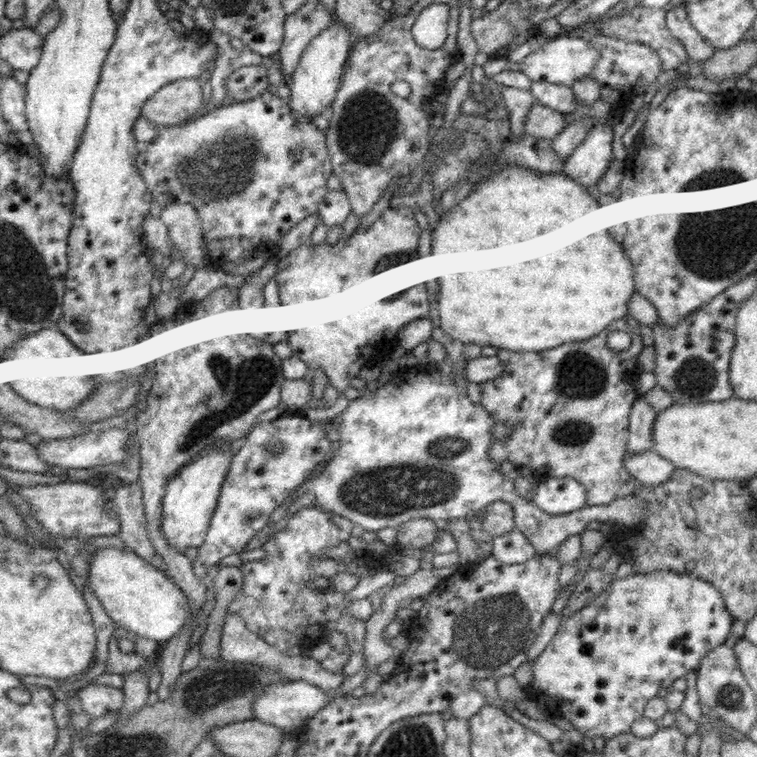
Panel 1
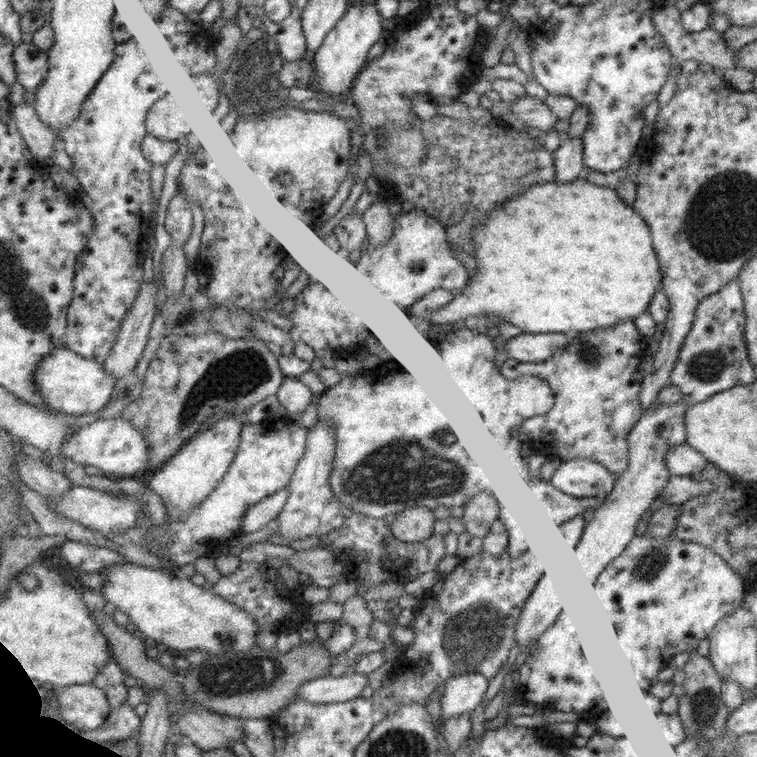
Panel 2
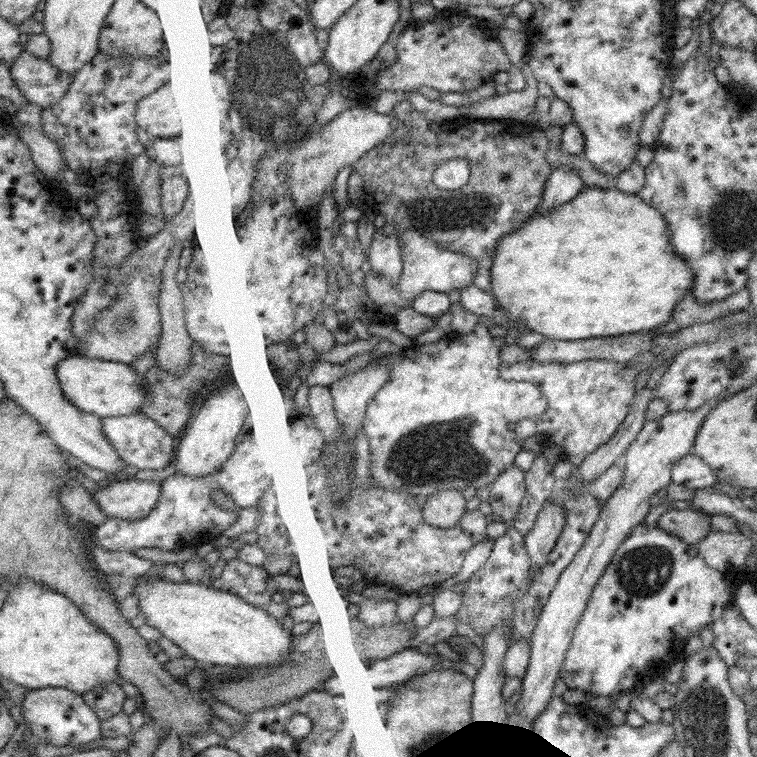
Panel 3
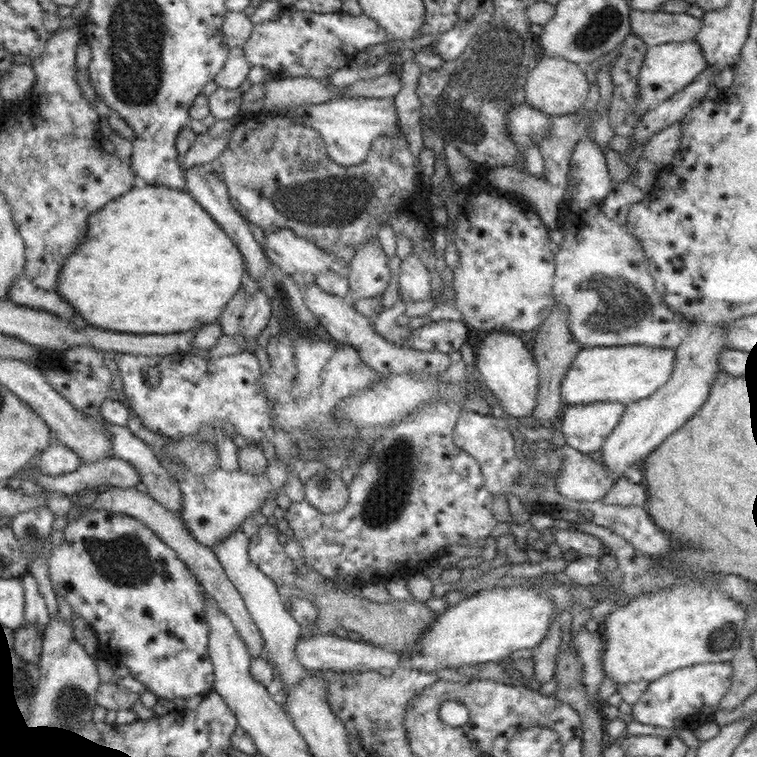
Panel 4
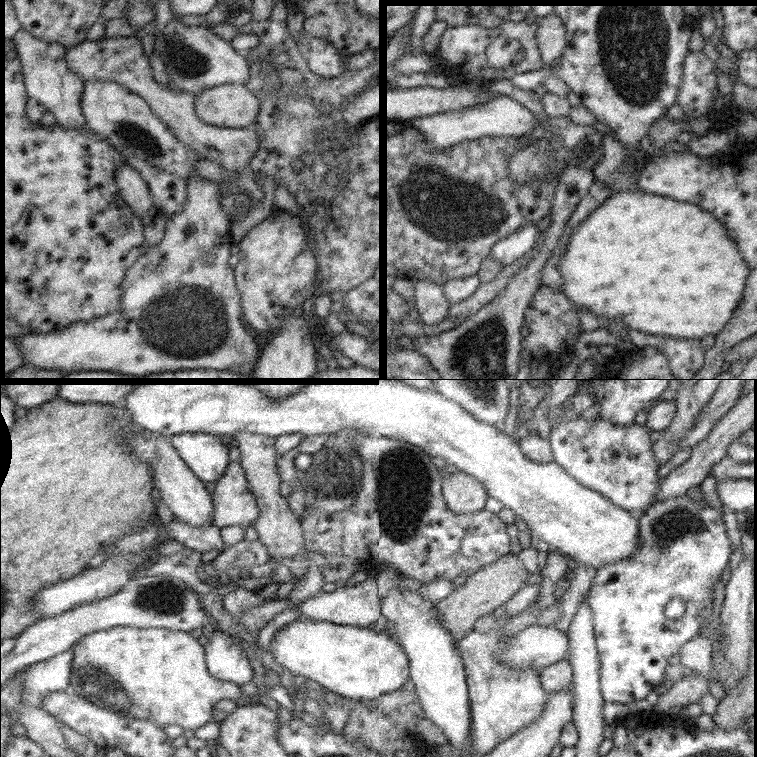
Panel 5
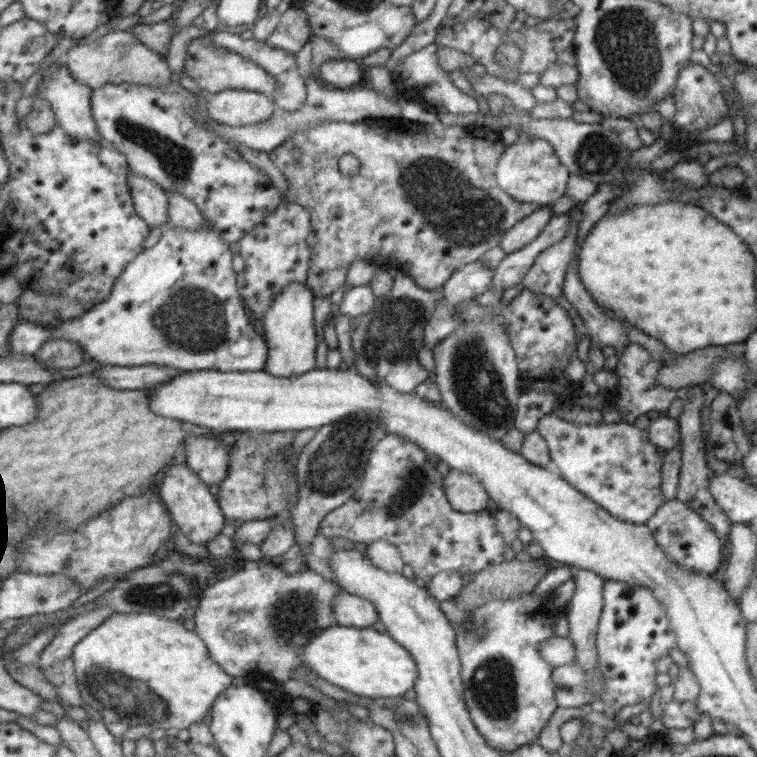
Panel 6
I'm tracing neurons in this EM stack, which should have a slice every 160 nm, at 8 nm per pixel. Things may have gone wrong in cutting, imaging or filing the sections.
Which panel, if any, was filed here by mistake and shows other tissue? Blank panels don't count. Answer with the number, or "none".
none

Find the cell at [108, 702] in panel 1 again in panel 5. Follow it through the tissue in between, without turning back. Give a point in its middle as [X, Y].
[108, 729]

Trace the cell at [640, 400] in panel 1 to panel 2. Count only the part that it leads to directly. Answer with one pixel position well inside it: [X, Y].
[660, 425]

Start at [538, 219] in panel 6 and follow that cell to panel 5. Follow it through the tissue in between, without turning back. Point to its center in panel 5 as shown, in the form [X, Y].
[511, 250]

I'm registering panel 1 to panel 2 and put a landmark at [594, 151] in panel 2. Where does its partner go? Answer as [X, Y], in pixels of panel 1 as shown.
[582, 149]

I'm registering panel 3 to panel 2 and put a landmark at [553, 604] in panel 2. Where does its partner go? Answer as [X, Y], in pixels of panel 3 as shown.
[581, 590]

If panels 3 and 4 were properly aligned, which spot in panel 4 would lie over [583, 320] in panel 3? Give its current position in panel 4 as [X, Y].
[184, 314]

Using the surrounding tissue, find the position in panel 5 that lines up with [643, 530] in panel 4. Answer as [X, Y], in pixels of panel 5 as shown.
[151, 559]

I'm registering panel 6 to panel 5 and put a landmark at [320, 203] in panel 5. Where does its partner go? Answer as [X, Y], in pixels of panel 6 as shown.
[320, 205]

